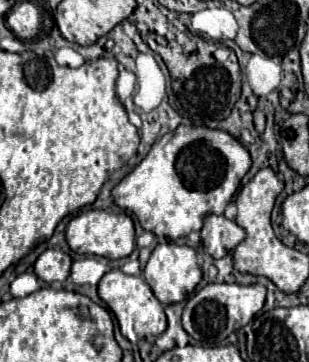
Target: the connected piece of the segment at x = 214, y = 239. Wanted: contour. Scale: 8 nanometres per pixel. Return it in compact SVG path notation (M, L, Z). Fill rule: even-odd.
M210 214L204 218L204 226L200 230L204 250L212 258L224 258L230 250L234 250L246 236L246 232L234 222L224 216Z

